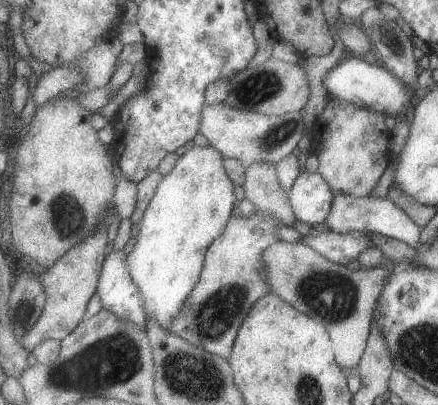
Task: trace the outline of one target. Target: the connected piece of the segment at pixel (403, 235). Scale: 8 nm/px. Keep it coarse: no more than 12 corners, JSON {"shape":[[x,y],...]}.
{"shape":[[334,194],[322,227],[418,248],[421,229],[388,197]]}

